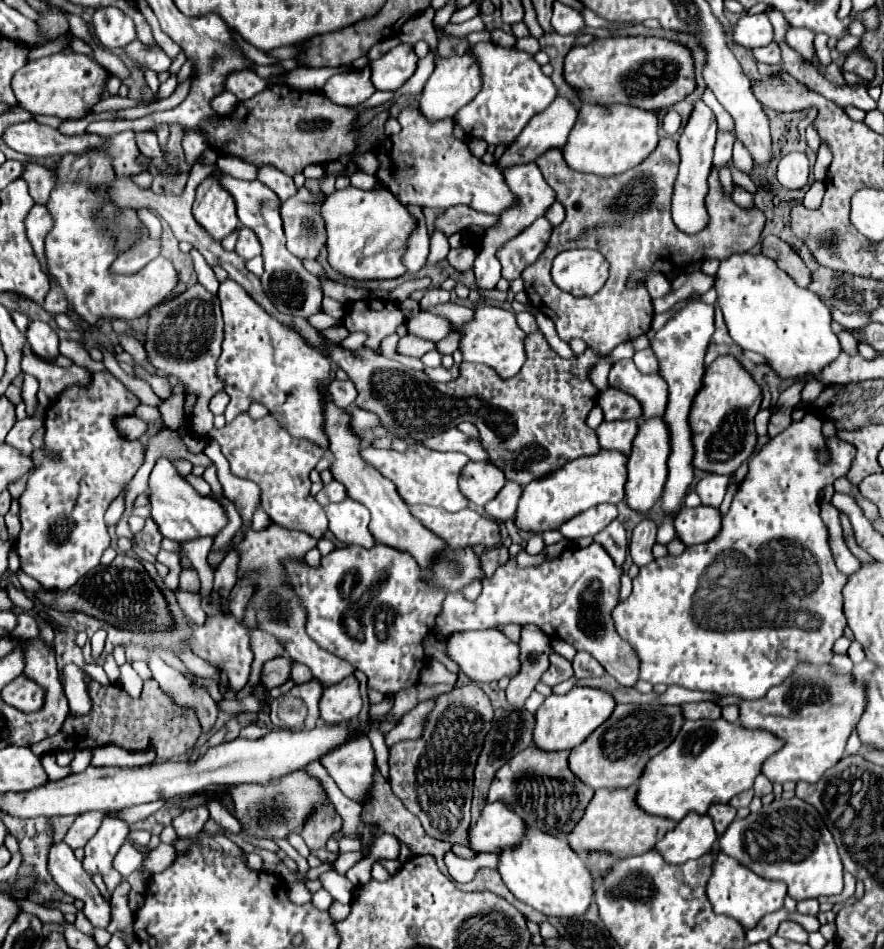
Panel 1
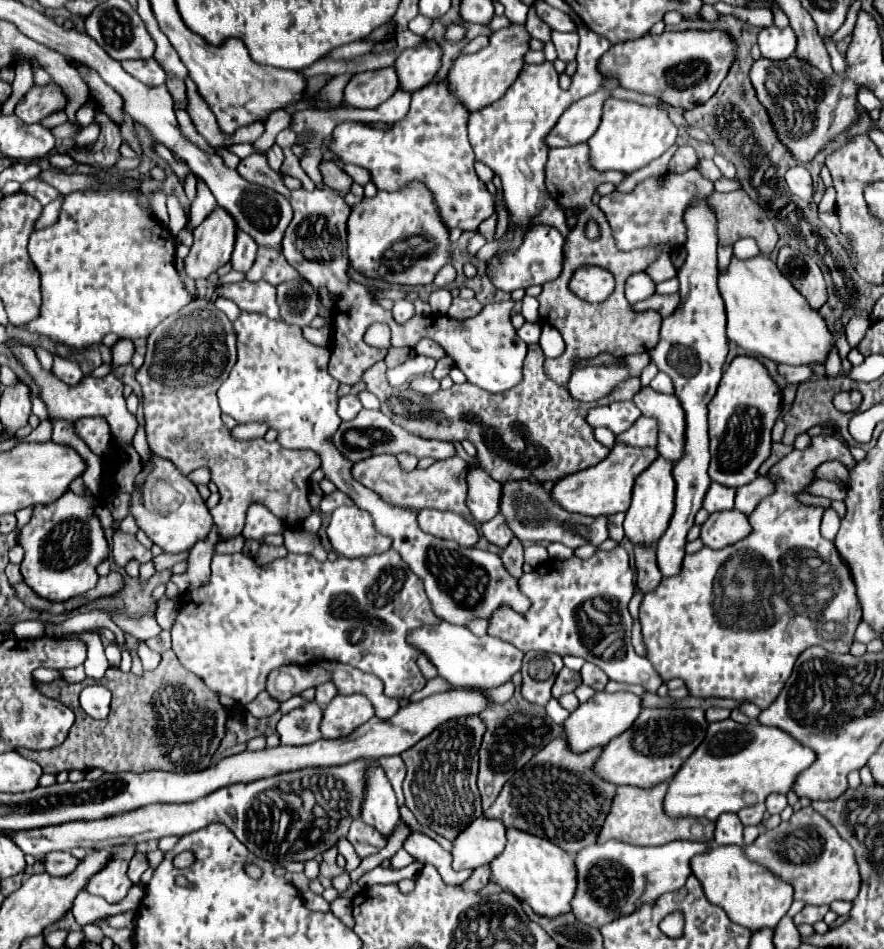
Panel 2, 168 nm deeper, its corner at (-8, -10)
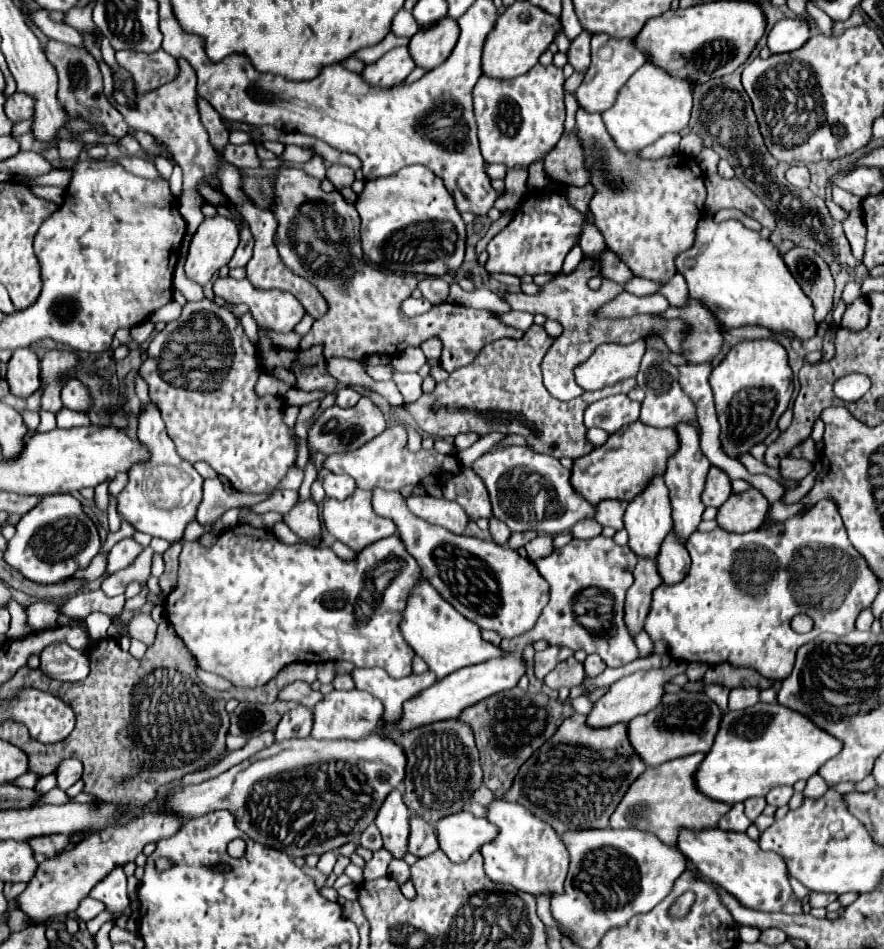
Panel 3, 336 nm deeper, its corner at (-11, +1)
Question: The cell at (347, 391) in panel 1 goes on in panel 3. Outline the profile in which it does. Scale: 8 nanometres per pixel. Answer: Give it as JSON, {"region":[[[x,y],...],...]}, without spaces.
{"region":[[[340,387],[338,393],[336,393],[336,405],[340,405],[340,407],[352,407],[352,405],[358,403],[360,397],[362,395],[356,389],[352,389],[352,387]]]}

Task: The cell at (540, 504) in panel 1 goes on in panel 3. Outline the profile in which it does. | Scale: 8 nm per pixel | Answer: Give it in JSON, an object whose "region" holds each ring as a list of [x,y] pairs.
{"region":[[[642,421],[626,425],[608,437],[608,441],[596,447],[592,453],[574,461],[572,467],[572,487],[592,505],[598,505],[604,499],[622,499],[632,501],[632,497],[640,495],[652,477],[664,475],[668,457],[676,453],[680,441],[676,437],[676,429],[672,427],[650,427]]]}

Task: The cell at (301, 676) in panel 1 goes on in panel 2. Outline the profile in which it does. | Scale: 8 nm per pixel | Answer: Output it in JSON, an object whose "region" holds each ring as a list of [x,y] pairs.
{"region":[[[329,682],[319,684],[319,686],[315,688],[315,702],[317,702],[321,708],[325,708],[325,706],[333,700],[335,694],[337,694],[337,688],[335,688],[333,684],[329,684]]]}

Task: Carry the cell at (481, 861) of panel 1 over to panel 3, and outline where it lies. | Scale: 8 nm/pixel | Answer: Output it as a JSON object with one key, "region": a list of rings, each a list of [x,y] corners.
{"region":[[[414,817],[410,821],[410,843],[408,851],[416,857],[426,857],[438,849],[436,831],[432,825],[428,825],[424,819]]]}

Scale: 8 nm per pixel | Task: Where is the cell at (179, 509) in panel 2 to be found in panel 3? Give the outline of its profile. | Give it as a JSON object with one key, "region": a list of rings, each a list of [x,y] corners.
{"region":[[[154,403],[140,409],[138,415],[138,439],[148,447],[152,459],[146,465],[134,465],[128,473],[126,487],[116,495],[116,507],[124,521],[136,531],[160,537],[166,541],[182,539],[186,525],[196,517],[196,509],[202,501],[202,477],[198,471],[176,453],[172,439],[166,435],[164,421]]]}

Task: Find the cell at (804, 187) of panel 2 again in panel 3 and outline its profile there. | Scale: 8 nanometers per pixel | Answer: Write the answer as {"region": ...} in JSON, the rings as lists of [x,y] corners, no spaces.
{"region":[[[792,165],[786,171],[786,181],[794,187],[808,187],[810,185],[810,173],[804,165]]]}

